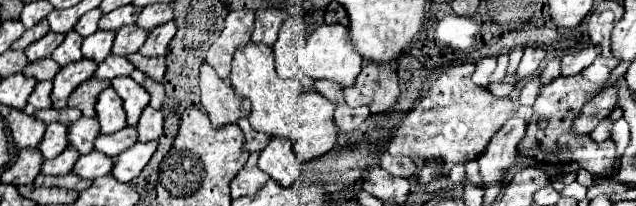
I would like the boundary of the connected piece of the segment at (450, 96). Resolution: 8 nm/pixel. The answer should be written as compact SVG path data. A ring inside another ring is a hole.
M474 63L442 67L442 73L430 87L428 95L422 97L416 107L404 115L400 129L396 129L388 147L392 155L406 155L420 161L440 161L444 163L442 175L448 175L454 165L466 165L468 161L478 159L488 147L492 135L502 129L508 119L521 117L526 125L530 125L532 107L523 106L523 112L518 112L510 99L498 99L488 89L474 85L470 81L474 69Z

